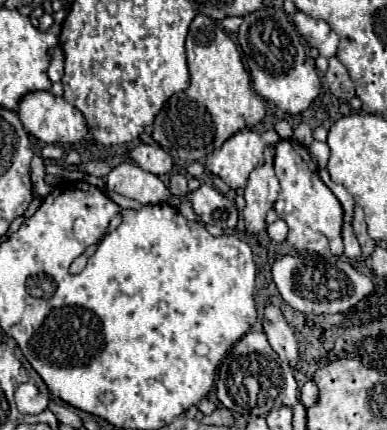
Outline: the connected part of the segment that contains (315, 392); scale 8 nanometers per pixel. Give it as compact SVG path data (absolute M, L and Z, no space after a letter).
M305 381L303 389L301 389L301 395L299 395L299 401L305 405L305 407L311 407L315 405L319 399L319 387L315 381Z

